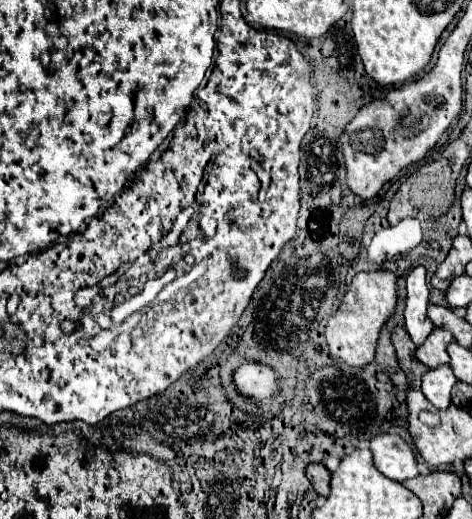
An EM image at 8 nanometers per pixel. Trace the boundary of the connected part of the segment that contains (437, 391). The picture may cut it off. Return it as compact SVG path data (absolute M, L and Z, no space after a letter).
M440 365L436 369L430 369L422 377L422 393L426 399L438 407L448 409L452 405L452 387L456 385L456 377L452 375L452 369L448 365Z

